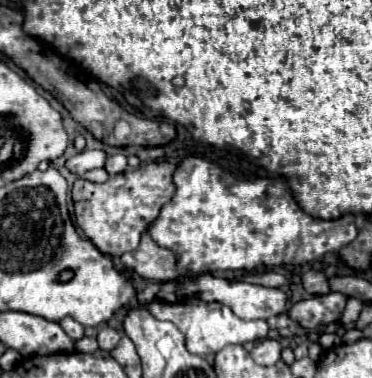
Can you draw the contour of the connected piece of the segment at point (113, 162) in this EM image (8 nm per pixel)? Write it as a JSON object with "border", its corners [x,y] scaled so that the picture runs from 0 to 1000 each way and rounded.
{"border":[[[309,407],[309,413],[293,413],[288,434],[282,434],[282,450],[309,466],[320,455],[331,455],[341,444],[341,413],[336,407]]]}

